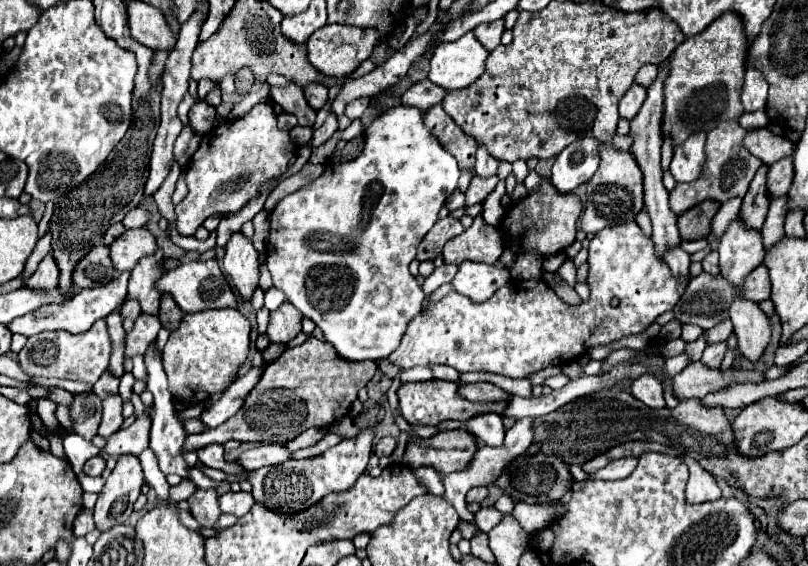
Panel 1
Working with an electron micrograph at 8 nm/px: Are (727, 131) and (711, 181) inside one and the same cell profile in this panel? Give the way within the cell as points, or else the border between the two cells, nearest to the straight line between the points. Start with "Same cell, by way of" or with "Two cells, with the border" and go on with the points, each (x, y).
Same cell, by way of (723, 158)

